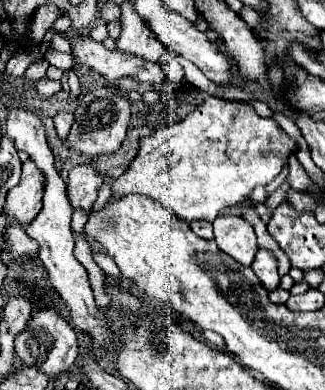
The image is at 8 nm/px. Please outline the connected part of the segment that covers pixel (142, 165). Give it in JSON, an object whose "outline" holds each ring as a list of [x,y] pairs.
{"outline":[[[210,97],[190,111],[182,121],[162,125],[154,129],[152,135],[140,139],[140,151],[130,163],[128,171],[112,181],[112,197],[140,193],[162,203],[188,223],[194,219],[206,219],[212,223],[226,209],[244,203],[256,185],[268,185],[274,181],[274,177],[288,163],[288,157],[296,151],[296,141],[290,139],[274,119],[260,117],[250,103]]]}

